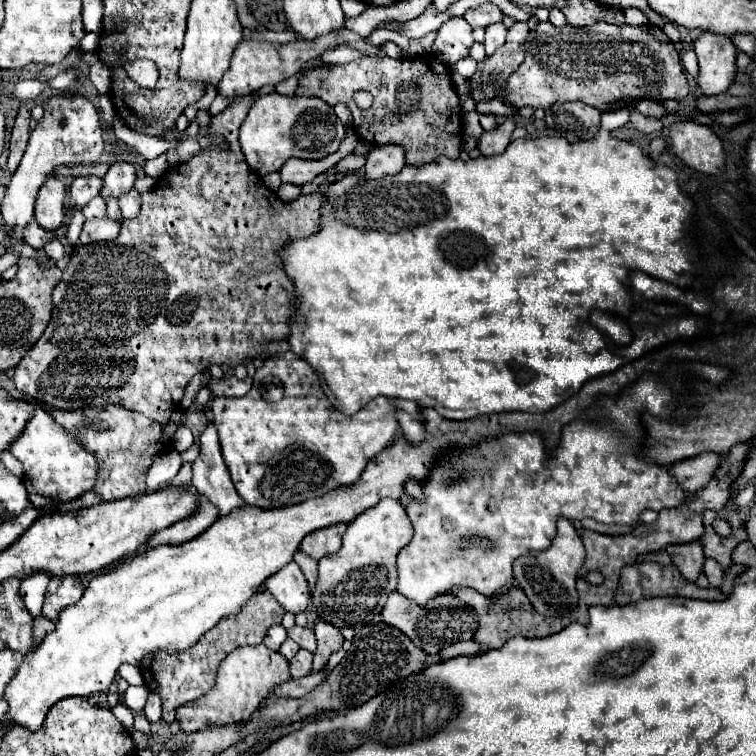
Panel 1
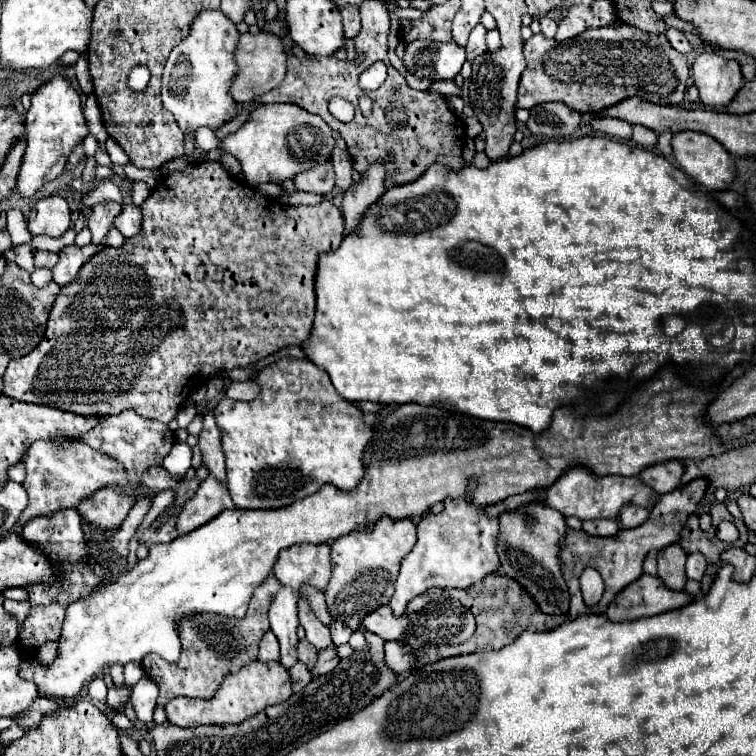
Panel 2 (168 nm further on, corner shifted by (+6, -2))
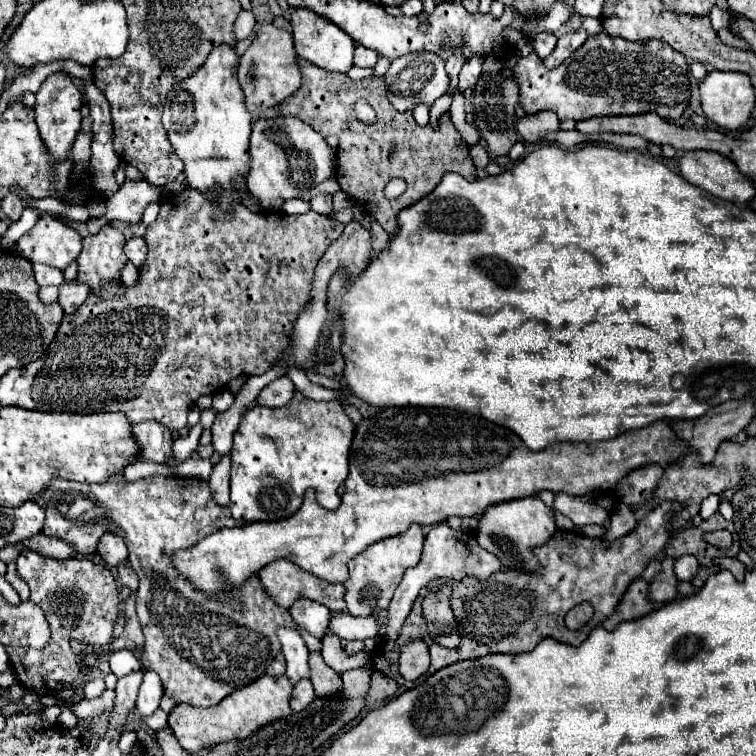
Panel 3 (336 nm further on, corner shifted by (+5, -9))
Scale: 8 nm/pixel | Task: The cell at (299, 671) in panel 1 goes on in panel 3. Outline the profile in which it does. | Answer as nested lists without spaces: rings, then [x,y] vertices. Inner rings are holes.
[[[302,679],[294,689],[292,689],[292,699],[290,699],[290,707],[298,713],[304,711],[312,701],[316,699],[314,695],[314,687],[308,679]]]

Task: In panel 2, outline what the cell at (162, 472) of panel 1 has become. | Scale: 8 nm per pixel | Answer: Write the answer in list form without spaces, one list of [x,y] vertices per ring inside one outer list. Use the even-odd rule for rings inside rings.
[[[177,442],[171,452],[163,460],[163,468],[169,472],[171,478],[183,478],[185,472],[191,468],[191,448],[185,442]]]

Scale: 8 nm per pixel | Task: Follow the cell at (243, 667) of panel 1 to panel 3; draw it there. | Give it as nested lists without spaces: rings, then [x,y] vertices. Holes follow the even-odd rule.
[[[264,675],[262,679],[256,679],[244,689],[230,693],[226,699],[222,699],[222,703],[218,703],[218,707],[214,705],[208,709],[200,709],[186,703],[176,705],[176,709],[168,715],[168,725],[188,753],[198,753],[200,749],[214,747],[230,739],[246,739],[260,727],[274,723],[276,719],[290,717],[292,715],[292,709],[288,705],[290,693],[292,693],[292,685],[286,675],[282,677]]]

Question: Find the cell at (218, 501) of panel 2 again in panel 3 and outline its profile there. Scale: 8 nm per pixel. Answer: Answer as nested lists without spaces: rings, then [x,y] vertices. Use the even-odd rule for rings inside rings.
[[[224,455],[220,463],[214,465],[208,483],[214,499],[220,505],[228,505],[230,503],[230,455]]]

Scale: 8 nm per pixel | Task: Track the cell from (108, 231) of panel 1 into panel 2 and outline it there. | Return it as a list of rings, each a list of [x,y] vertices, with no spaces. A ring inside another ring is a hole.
[[[87,244],[87,246],[65,246],[59,254],[59,262],[53,268],[53,280],[59,286],[69,284],[69,280],[73,280],[73,276],[77,276],[81,264],[85,264],[85,260],[89,260],[89,256],[93,256],[95,252],[99,252],[101,246],[99,244]]]

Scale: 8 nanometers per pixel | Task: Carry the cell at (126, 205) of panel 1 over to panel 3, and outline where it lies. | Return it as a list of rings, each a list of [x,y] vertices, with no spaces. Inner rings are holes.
[[[132,237],[132,239],[128,239],[128,241],[126,241],[124,251],[126,251],[128,261],[130,261],[130,263],[134,263],[134,267],[136,267],[136,269],[142,269],[142,267],[146,265],[148,249],[146,249],[144,239],[140,239],[140,237]]]

